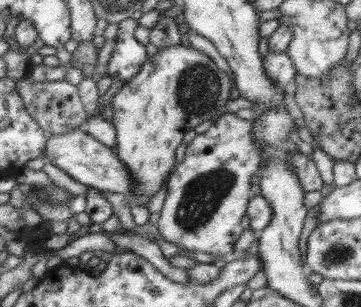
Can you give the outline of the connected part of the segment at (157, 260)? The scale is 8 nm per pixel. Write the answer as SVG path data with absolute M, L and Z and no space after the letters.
M94 223L89 225L90 233L100 233L105 232L105 234L118 246L125 247L125 249L130 249L136 255L141 258L147 259L148 263L152 267L158 269L167 279L176 282L176 284L188 284L188 275L186 275L186 270L179 269L178 267L173 267L170 261L164 257L160 246L153 242L152 240L140 236L133 231L132 236L125 234L111 234L102 229L102 225L99 223Z

